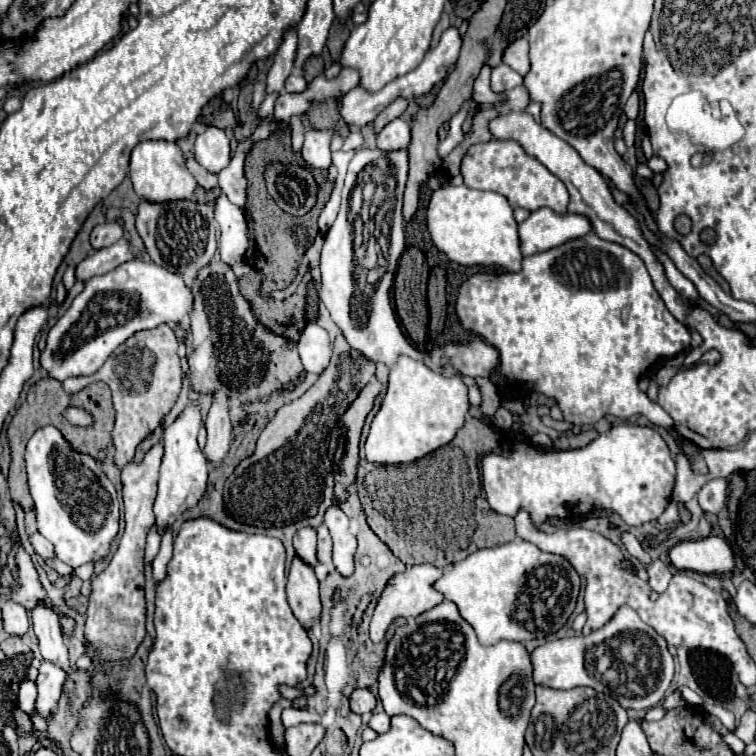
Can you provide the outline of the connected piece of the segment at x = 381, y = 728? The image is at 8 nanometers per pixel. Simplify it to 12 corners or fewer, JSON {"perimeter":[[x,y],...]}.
{"perimeter":[[378,712],[368,720],[368,726],[378,734],[390,730],[390,716]]}

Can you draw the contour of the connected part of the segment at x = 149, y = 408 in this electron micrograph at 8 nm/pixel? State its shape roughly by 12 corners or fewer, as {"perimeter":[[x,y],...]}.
{"perimeter":[[136,332],[68,394],[108,382],[120,468],[180,394],[178,340]]}

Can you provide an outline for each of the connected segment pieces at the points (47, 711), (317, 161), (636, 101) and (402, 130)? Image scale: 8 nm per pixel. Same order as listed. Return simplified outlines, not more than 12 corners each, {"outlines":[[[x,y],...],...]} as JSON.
{"outlines":[[[46,660],[36,678],[32,710],[44,720],[58,712],[66,674]],[[308,130],[301,149],[308,168],[330,166],[334,132]],[[636,90],[628,98],[624,112],[628,118],[638,116],[640,112],[640,96]],[[394,118],[376,134],[384,152],[408,148],[410,124]]]}

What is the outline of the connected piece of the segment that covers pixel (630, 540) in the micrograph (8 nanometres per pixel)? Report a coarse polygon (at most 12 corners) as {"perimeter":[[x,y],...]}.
{"perimeter":[[622,532],[621,540],[629,554],[647,565],[648,551],[634,535]]}

